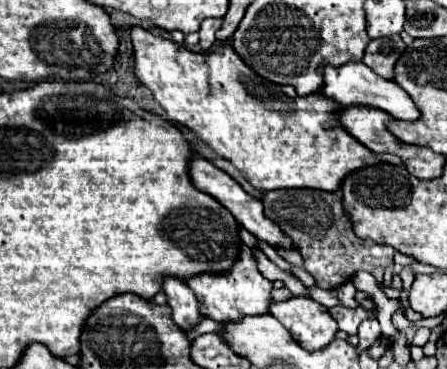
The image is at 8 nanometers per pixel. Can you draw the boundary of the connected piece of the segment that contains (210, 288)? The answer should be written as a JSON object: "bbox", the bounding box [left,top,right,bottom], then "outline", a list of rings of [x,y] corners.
{"bbox":[187,245,273,323],"outline":[[[243,245],[241,247],[241,259],[239,263],[235,263],[231,275],[199,275],[199,279],[191,279],[191,283],[187,283],[191,287],[191,291],[195,291],[199,303],[201,303],[201,311],[205,317],[219,321],[219,323],[227,323],[227,321],[243,321],[245,317],[253,317],[253,315],[267,315],[269,307],[273,305],[273,281],[265,279],[259,269],[257,269],[257,259],[253,257],[253,249]]]}

